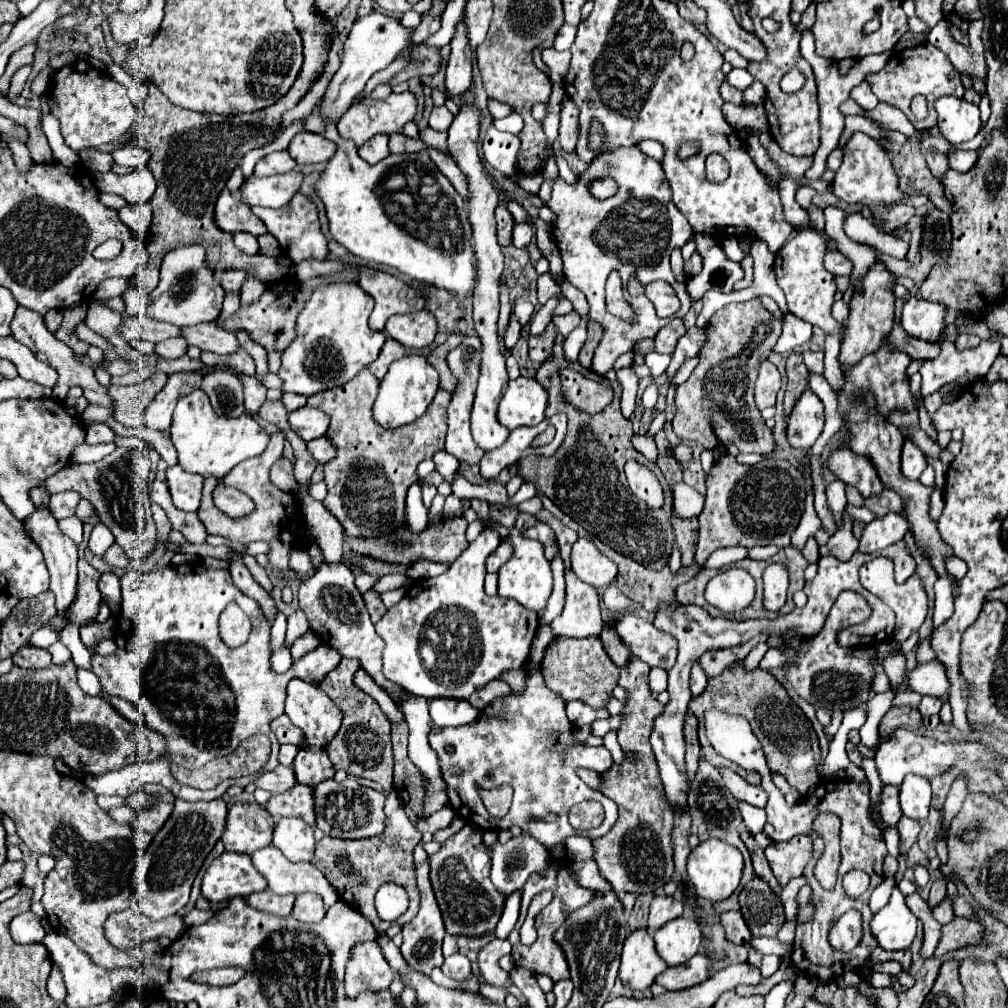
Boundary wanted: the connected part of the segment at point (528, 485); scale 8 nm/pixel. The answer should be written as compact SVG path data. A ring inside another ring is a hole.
M524 482L517 493L509 500L511 506L518 506L521 502L535 496L536 488L532 482Z

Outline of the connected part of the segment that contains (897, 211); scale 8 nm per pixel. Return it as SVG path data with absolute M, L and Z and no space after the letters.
M857 132L851 136L843 150L843 164L831 182L833 194L849 204L865 204L875 218L875 228L885 234L895 234L901 226L905 226L911 216L915 216L915 208L903 204L905 194L899 190L897 172L893 170L889 154L883 146L868 135Z

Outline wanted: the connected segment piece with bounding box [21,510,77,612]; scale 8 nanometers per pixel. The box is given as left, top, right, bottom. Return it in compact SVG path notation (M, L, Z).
M35 510L31 516L27 516L23 522L23 530L29 536L29 540L43 552L45 564L51 574L51 592L57 598L57 612L63 612L77 592L77 546L73 540L69 540L57 526L57 520L51 516L49 510Z

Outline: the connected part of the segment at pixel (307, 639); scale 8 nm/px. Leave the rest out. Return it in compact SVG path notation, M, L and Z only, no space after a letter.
M307 630L307 632L305 632L303 636L299 636L299 638L295 640L295 644L291 646L291 656L293 656L293 660L299 660L303 654L315 650L319 644L321 644L321 638L319 638L313 630Z

